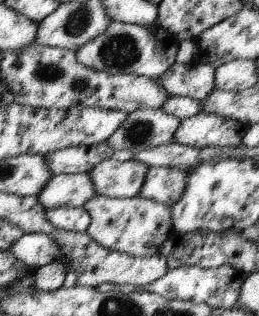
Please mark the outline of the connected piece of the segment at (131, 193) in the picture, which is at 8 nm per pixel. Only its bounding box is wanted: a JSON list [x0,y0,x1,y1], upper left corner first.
[88,158,148,198]

